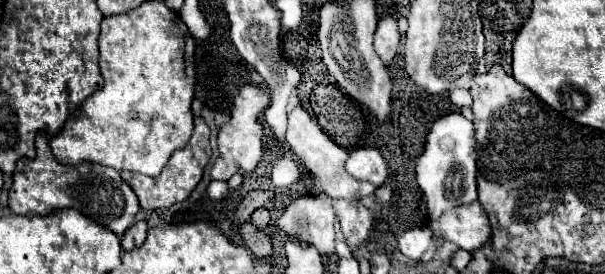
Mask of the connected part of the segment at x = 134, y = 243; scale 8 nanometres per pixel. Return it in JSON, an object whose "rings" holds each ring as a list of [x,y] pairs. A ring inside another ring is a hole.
{"rings":[[[136,221],[122,237],[122,249],[124,251],[132,251],[136,247],[140,247],[144,241],[146,241],[146,231],[148,231],[148,225],[146,221]]]}

